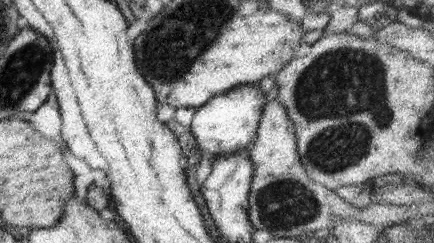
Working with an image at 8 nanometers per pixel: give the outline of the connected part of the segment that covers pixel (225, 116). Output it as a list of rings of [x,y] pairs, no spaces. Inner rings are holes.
[[[244,84],[219,94],[196,109],[190,130],[194,134],[197,150],[210,159],[235,154],[242,148],[248,148],[262,118],[266,96],[257,84]]]

